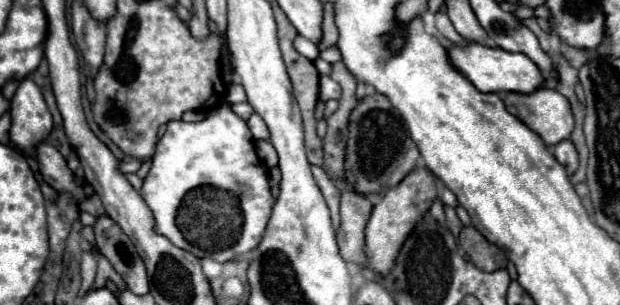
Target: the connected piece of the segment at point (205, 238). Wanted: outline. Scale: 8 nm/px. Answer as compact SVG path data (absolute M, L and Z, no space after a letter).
M228 104L210 110L200 122L168 122L166 132L156 144L152 168L144 178L140 194L154 214L158 234L164 234L174 246L188 250L196 258L210 256L218 262L228 262L236 254L250 252L258 246L274 204L268 172L264 162L256 156L254 138L246 122L236 116Z

